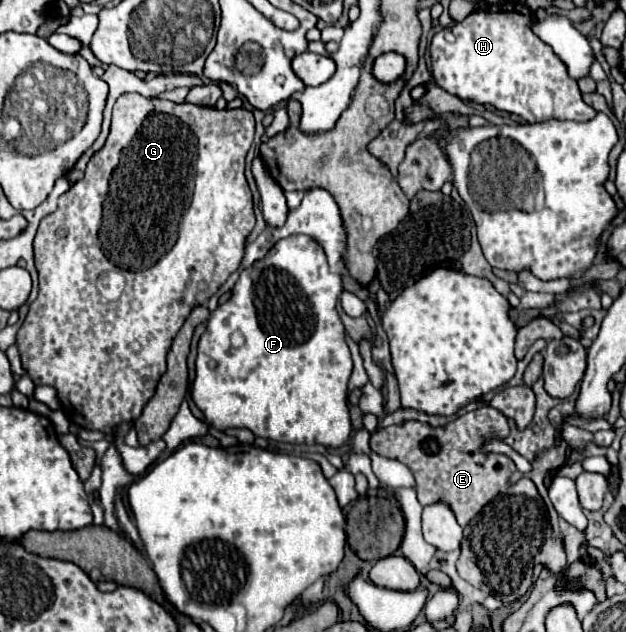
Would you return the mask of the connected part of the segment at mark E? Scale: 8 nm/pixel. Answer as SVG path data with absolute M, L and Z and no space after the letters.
M485 405L457 417L445 427L431 427L421 421L403 421L399 425L381 427L371 435L369 447L373 453L387 459L397 459L413 471L417 481L417 499L421 505L443 499L455 511L457 523L465 527L497 493L503 493L509 487L509 477L515 471L513 461L505 455L485 455L479 451L487 437L503 439L507 433L507 417Z

